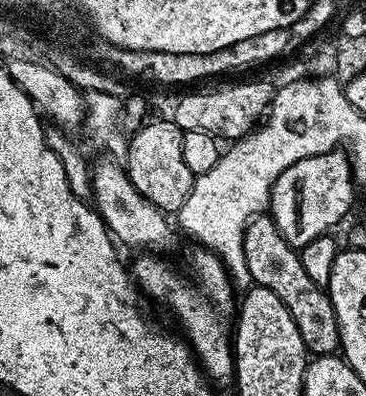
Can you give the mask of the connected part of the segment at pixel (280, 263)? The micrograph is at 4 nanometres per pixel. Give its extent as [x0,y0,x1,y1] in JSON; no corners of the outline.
[243,213,340,355]

